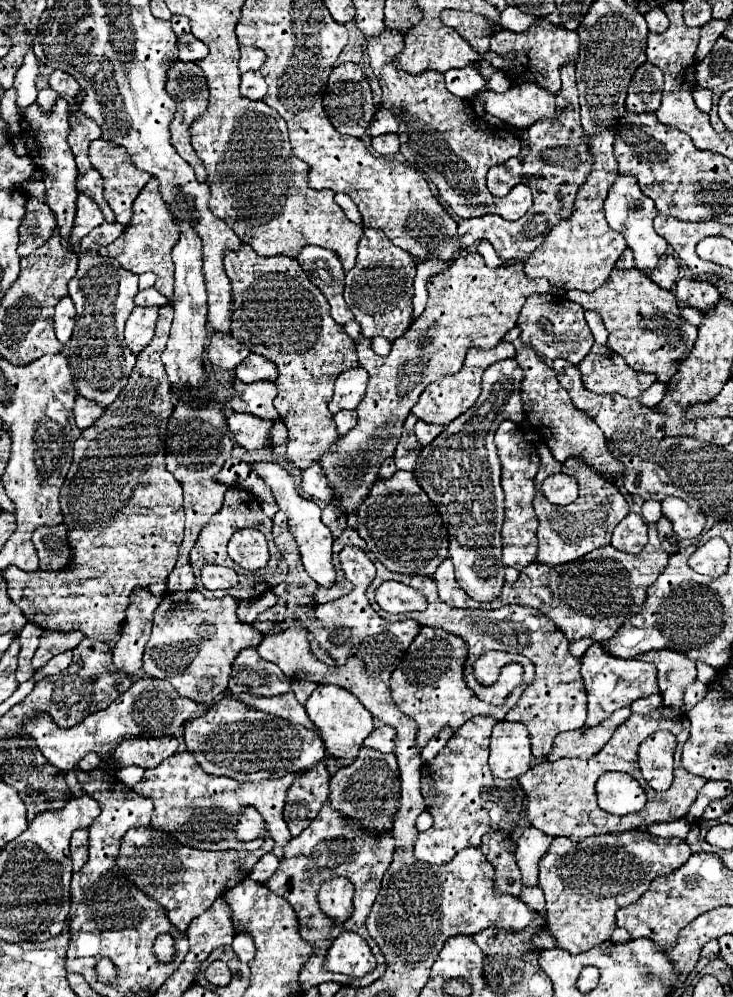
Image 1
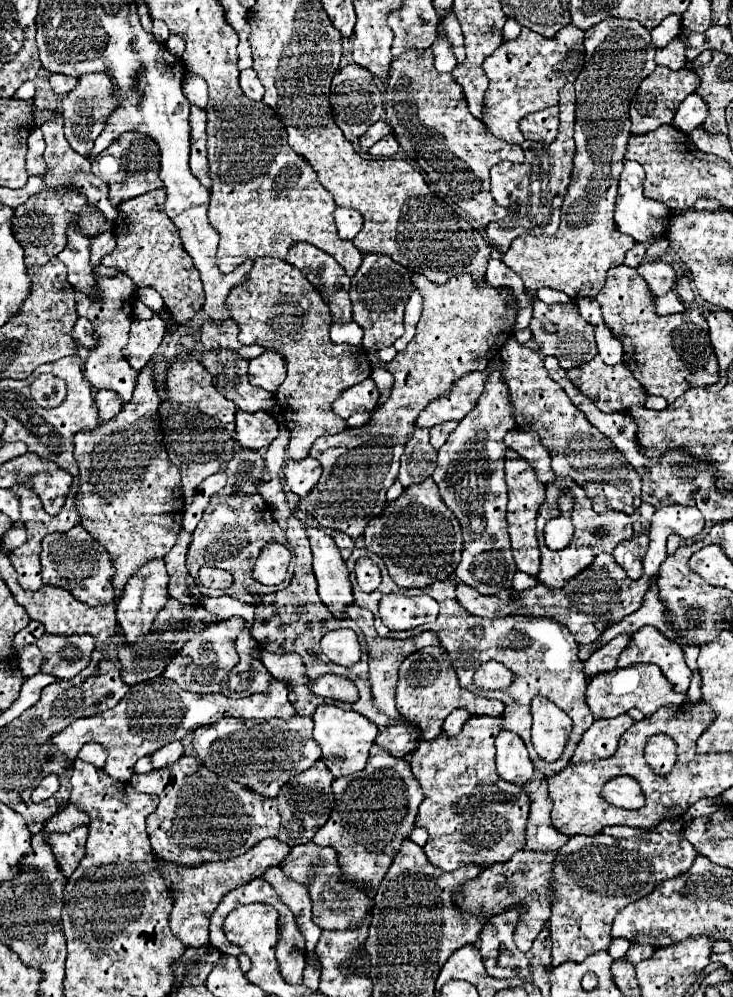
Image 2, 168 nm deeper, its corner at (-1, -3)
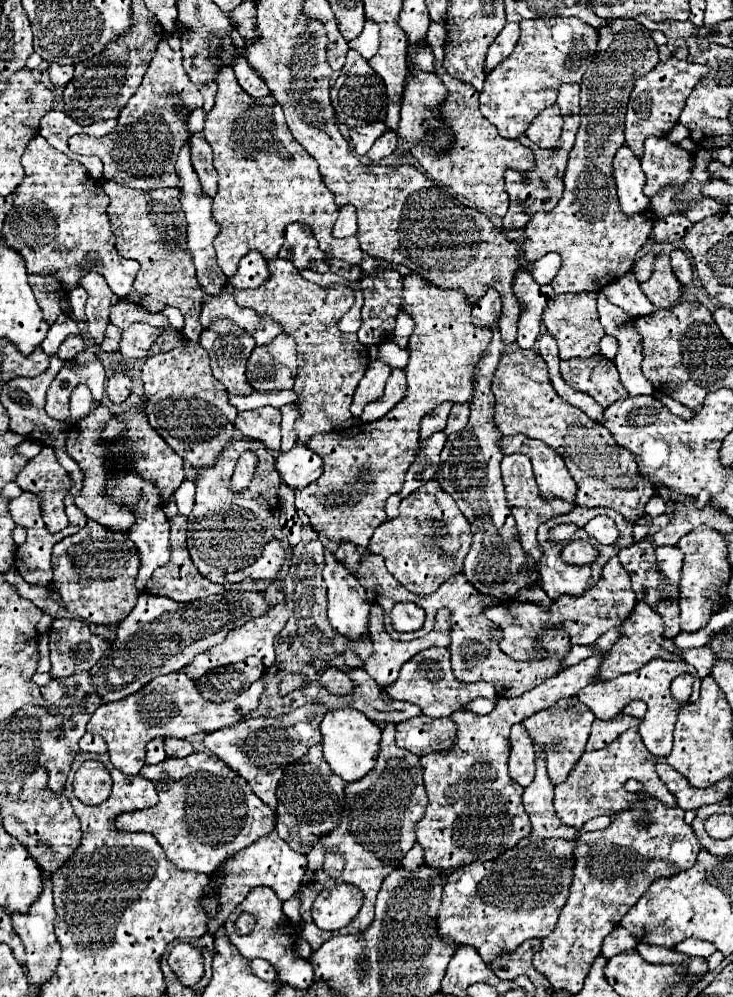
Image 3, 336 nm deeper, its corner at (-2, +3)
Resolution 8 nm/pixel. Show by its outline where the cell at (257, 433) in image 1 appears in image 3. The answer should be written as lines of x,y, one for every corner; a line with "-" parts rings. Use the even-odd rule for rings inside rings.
260,407
260,409
252,409
252,411
240,411
234,425
236,425
236,429
242,431
244,437
262,441
272,451
280,449
280,411
278,409
274,409
274,407

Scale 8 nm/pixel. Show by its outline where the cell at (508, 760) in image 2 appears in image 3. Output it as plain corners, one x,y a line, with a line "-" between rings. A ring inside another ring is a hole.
512,725
510,729
510,759
508,759
508,771
512,781
516,781
522,787
528,787
534,779
534,743
528,737
526,729
522,725

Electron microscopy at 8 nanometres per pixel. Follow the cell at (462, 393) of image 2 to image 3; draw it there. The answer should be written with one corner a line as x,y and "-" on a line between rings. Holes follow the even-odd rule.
446,401
446,403
438,405
436,409
432,409
432,411
422,419
422,423
420,423
420,439
426,439
426,437
430,437
432,433
444,429
452,405
454,405
452,401

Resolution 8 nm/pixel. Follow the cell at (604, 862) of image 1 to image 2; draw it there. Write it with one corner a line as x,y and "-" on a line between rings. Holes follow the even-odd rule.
663,819
655,829
651,829
643,837
631,837
631,839
615,839
609,835
575,835
571,837
565,847
557,851
557,861
553,869
553,885
551,885
551,897
553,897
553,915
549,919
549,933
553,941
553,967
575,961
581,963
591,953
597,953
601,949
607,949
613,941
611,937
611,923
615,915
627,907
629,903
649,895
655,885
663,883
665,879
683,875
689,871
697,857
697,851
693,845
683,837
683,819

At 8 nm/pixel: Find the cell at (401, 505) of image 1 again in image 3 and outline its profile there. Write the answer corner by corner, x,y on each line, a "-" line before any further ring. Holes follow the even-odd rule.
428,481
402,499
400,515
386,519
370,539
368,551
386,559
386,569
412,593
426,595
436,591
450,575
462,571
462,561
470,549
470,523
456,501
440,489
438,481

